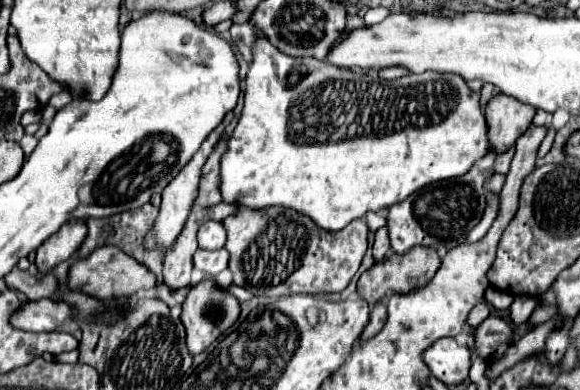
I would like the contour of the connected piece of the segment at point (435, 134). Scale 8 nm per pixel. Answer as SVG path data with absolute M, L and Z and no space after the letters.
M255 33L257 41L253 45L253 63L245 79L245 103L243 103L243 113L239 117L239 125L235 125L229 145L225 153L221 155L221 197L225 203L235 203L237 207L247 207L247 209L267 209L273 205L281 205L287 209L293 209L297 213L305 213L325 231L341 231L349 221L365 217L369 211L379 211L379 209L389 209L395 203L401 203L407 199L413 191L441 181L449 177L459 177L467 173L473 165L475 159L483 157L489 153L489 143L487 143L487 125L485 125L485 115L479 105L479 93L473 93L467 83L459 75L451 73L433 73L425 71L421 75L407 75L395 81L385 81L377 75L377 71L365 71L357 73L351 69L339 69L333 67L325 61L311 59L311 57L289 57L283 55L279 49L273 49L273 45L261 37L261 33Z

